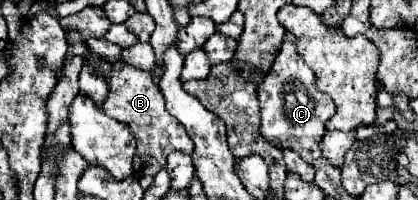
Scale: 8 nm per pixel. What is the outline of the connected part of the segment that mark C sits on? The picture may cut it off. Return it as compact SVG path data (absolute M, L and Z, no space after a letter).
M283 41L275 65L257 91L261 103L261 135L279 149L287 147L297 151L307 163L319 159L319 143L325 135L325 123L335 115L335 103L315 87L315 73L295 53L293 43Z

